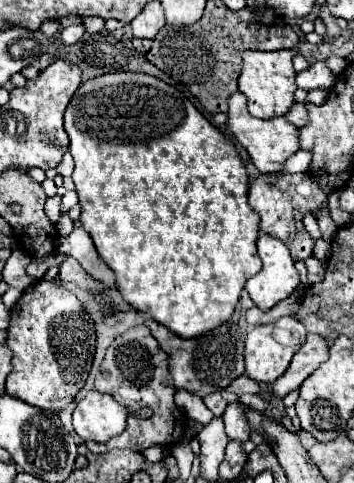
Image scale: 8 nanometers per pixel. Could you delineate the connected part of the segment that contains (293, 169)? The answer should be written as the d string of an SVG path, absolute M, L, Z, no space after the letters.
M299 149L295 155L291 155L287 159L287 163L283 165L283 169L279 173L301 173L301 171L309 169L309 163L311 163L311 155L307 151Z

